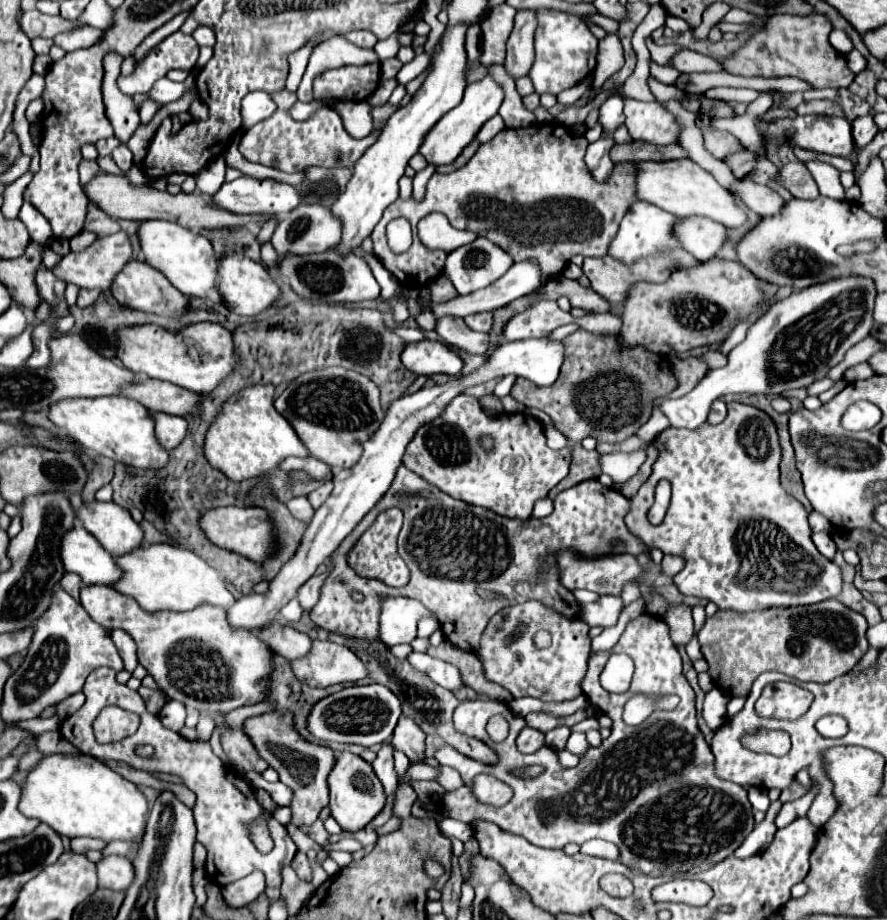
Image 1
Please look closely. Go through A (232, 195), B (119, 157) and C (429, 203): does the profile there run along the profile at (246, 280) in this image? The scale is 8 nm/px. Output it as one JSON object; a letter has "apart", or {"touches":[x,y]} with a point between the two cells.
{"A":"apart","B":"apart","C":"apart"}

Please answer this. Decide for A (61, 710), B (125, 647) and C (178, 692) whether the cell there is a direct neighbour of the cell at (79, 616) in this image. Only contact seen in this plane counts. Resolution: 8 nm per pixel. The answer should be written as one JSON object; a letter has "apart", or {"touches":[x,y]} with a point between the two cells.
{"A":{"touches":[68,696]},"B":{"touches":[117,649]},"C":{"touches":[92,618]}}

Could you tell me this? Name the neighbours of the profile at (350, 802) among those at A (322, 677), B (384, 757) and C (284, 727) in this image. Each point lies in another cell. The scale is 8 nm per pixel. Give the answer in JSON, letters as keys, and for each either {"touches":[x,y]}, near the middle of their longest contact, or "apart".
{"A":"apart","B":{"touches":[378,779]},"C":{"touches":[326,779]}}

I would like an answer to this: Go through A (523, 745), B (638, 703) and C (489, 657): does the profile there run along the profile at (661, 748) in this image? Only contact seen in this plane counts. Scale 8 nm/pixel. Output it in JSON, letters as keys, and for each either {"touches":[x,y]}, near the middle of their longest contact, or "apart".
{"A":{"touches":[518,748]},"B":{"touches":[626,703]},"C":{"touches":[585,674]}}

